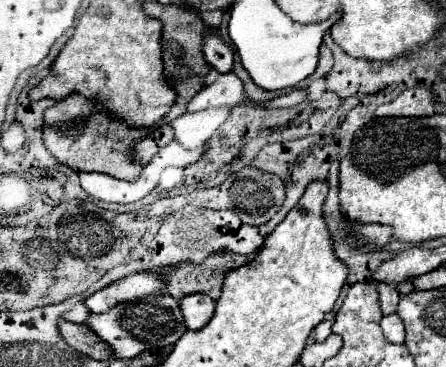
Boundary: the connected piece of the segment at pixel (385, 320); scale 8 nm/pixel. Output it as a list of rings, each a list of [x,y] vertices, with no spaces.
[[[386,315],[386,317],[382,317],[380,327],[382,327],[382,333],[384,333],[384,337],[388,341],[392,341],[396,345],[404,343],[404,325],[398,319],[398,315]]]

